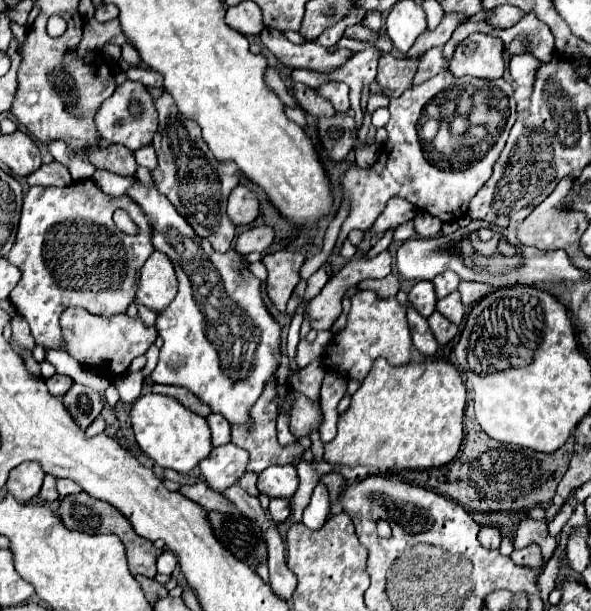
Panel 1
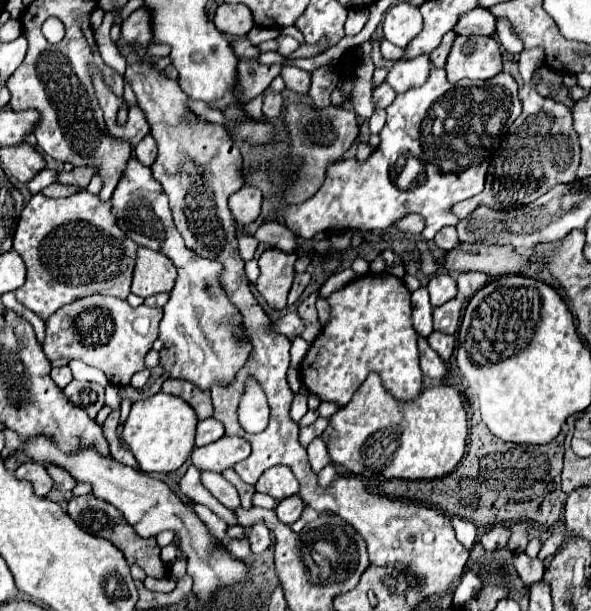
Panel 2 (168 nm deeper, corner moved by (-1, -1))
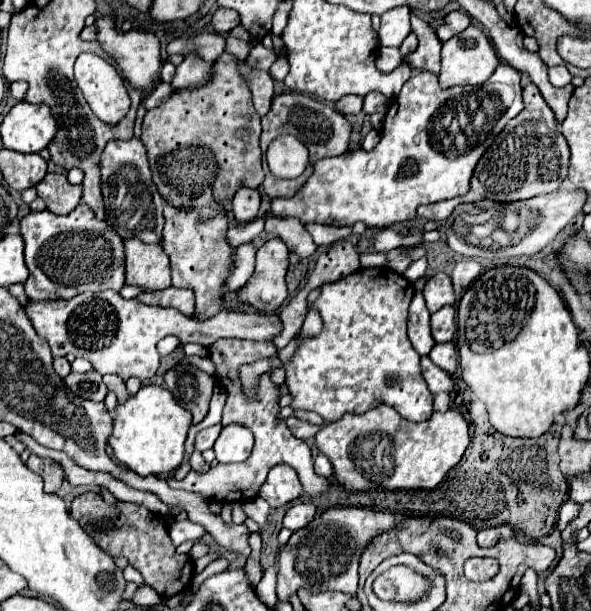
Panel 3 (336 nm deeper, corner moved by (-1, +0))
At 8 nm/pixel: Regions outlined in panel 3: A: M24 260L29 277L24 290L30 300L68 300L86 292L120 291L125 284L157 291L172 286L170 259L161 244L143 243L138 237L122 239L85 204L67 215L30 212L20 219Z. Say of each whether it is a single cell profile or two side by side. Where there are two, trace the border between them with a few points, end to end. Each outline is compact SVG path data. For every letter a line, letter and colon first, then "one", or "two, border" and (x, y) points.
A: two, border (123, 239), (123, 261), (125, 283)

